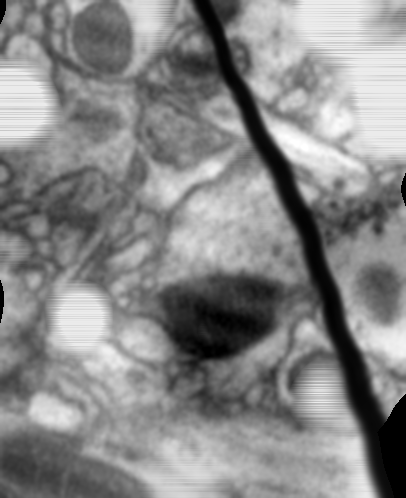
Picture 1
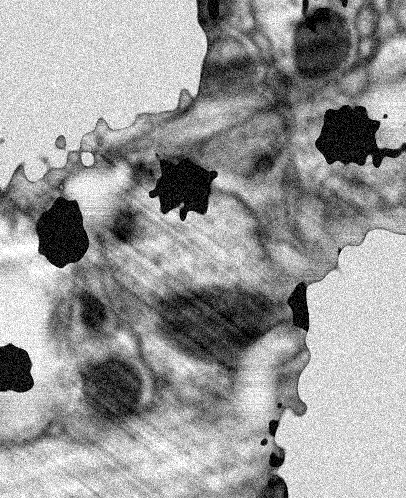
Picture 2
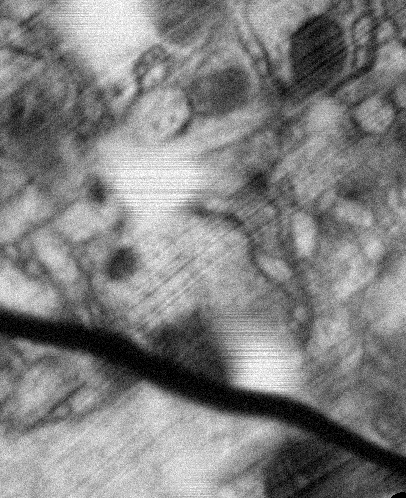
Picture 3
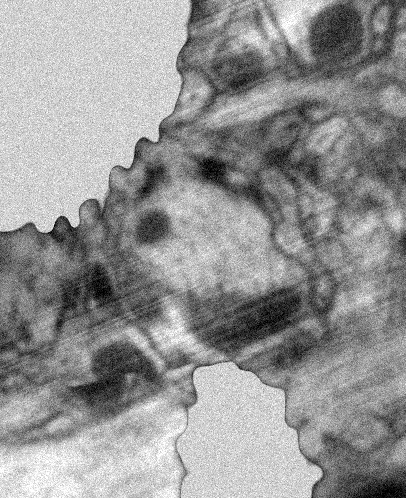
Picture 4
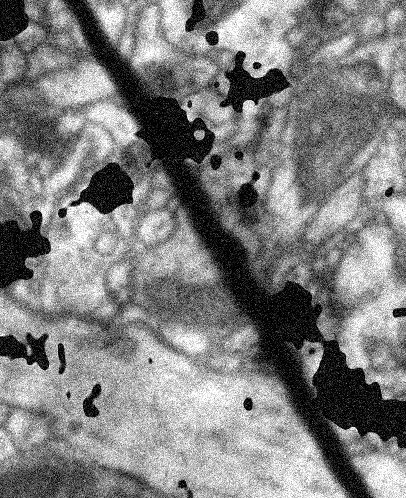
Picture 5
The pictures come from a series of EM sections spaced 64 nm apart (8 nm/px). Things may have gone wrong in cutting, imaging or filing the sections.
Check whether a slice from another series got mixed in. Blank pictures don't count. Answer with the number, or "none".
none

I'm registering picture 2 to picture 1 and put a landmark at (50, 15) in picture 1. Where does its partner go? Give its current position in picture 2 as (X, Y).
(372, 20)

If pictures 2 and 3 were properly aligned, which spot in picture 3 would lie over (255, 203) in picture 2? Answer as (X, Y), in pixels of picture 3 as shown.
(249, 221)

